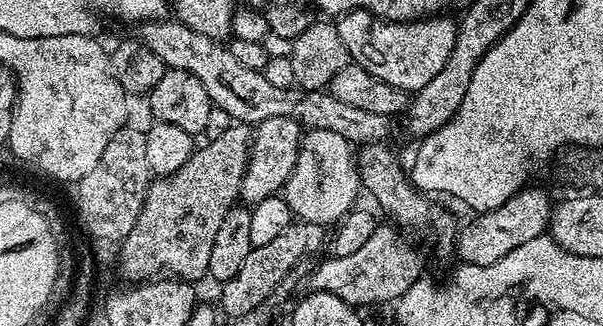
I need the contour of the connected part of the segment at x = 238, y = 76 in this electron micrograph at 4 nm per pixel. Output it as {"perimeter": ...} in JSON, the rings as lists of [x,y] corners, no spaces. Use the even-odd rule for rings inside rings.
{"perimeter":[[[176,20],[142,21],[136,27],[136,37],[163,62],[166,68],[191,72],[203,88],[207,88],[210,103],[233,117],[237,124],[256,124],[271,117],[289,117],[298,120],[309,130],[326,130],[343,136],[350,144],[384,143],[389,126],[386,115],[379,112],[363,112],[363,108],[351,108],[341,100],[335,100],[328,92],[301,92],[298,98],[289,99],[290,91],[275,88],[271,80],[260,70],[246,68],[218,39],[208,38]]]}

